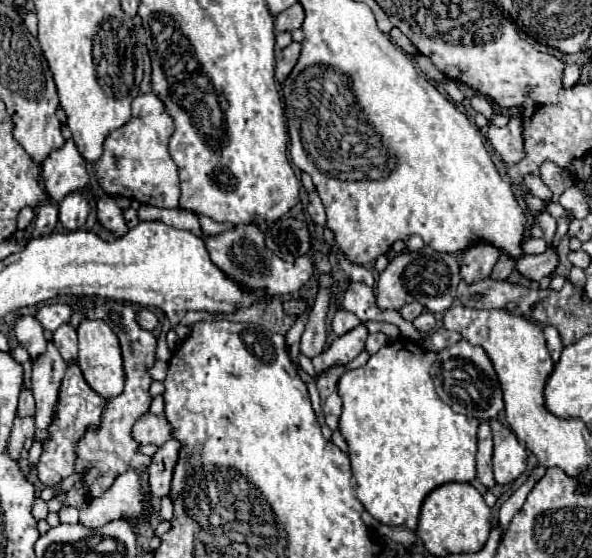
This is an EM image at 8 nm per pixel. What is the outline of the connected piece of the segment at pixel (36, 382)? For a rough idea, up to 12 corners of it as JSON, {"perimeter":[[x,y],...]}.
{"perimeter":[[48,342],[34,360],[32,394],[36,398],[36,434],[44,442],[54,418],[58,388],[66,364]]}

